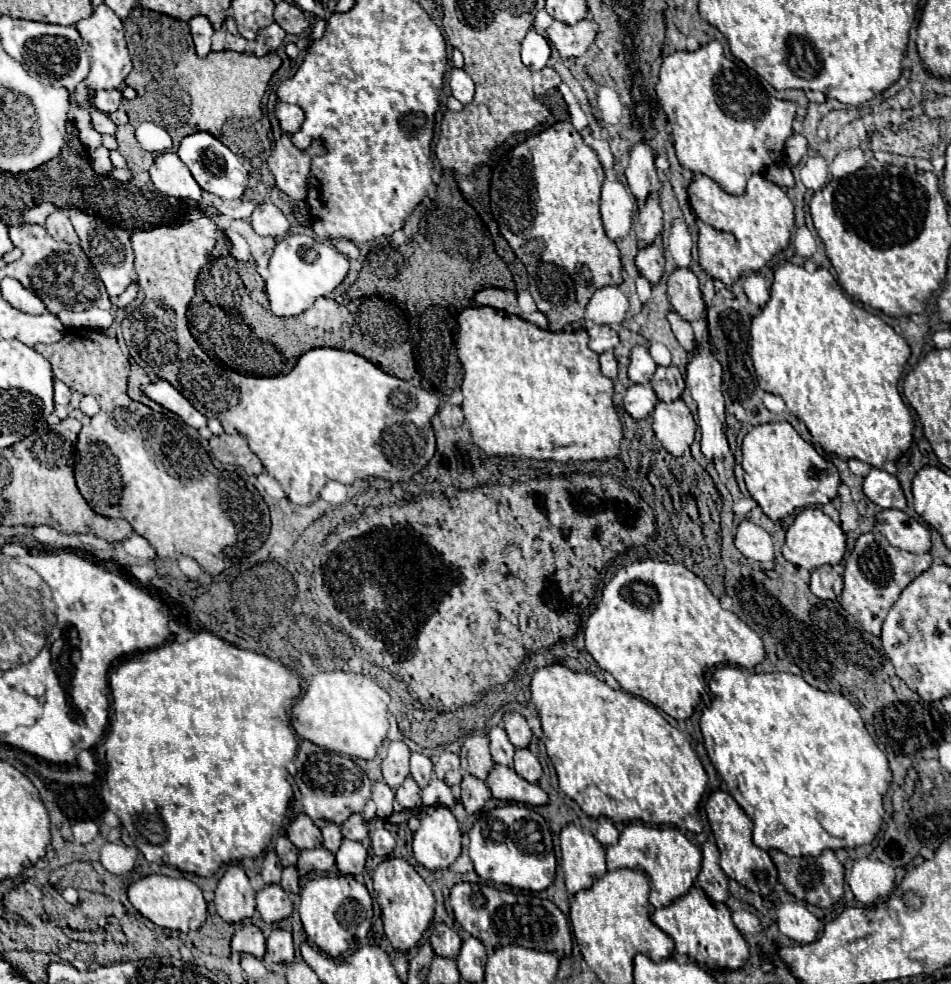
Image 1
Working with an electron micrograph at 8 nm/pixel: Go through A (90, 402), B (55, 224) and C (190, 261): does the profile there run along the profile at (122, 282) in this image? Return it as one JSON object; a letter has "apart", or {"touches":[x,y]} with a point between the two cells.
{"A":"apart","B":{"touches":[73,226]},"C":{"touches":[134,253]}}

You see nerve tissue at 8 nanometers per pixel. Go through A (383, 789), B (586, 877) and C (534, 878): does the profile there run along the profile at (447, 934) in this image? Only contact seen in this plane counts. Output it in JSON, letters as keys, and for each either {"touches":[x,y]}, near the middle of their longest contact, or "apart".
{"A":"apart","B":"apart","C":"apart"}

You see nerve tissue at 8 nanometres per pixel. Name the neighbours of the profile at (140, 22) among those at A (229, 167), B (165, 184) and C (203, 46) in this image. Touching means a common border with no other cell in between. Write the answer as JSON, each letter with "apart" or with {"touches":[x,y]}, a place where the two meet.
{"A":{"touches":[216,138]},"B":{"touches":[149,172]},"C":{"touches":[194,43]}}

